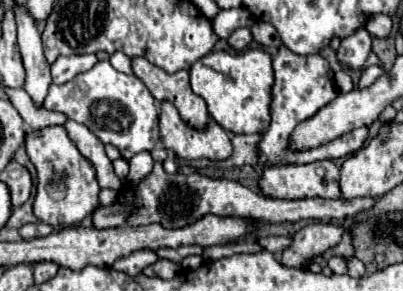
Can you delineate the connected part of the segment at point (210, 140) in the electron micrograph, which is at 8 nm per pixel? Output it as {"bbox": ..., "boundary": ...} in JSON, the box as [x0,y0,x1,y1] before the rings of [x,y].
{"bbox":[160,102,232,160],"boundary":[[[170,102],[160,104],[160,140],[166,150],[186,160],[226,160],[232,154],[230,138],[220,124],[212,120],[206,130],[188,128]]]}

